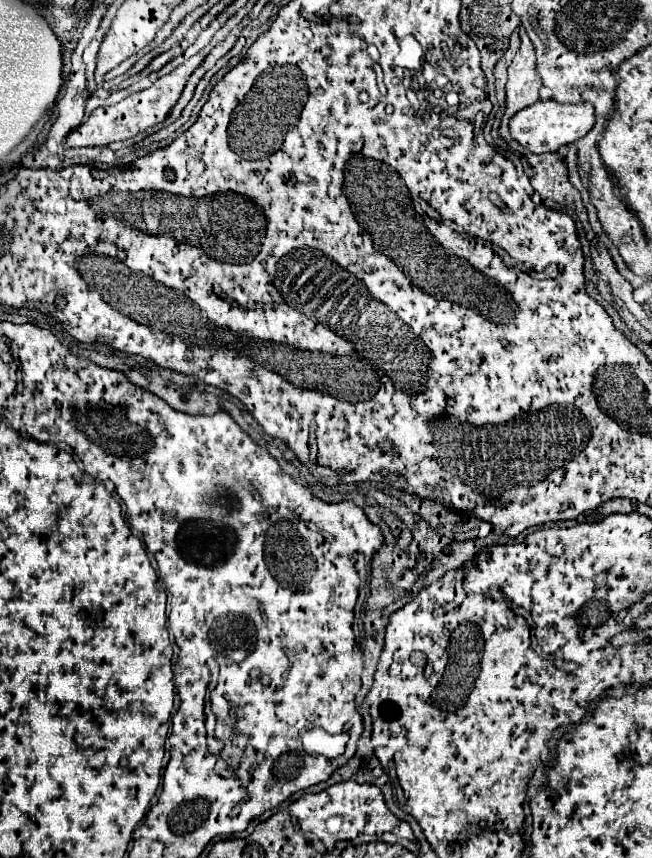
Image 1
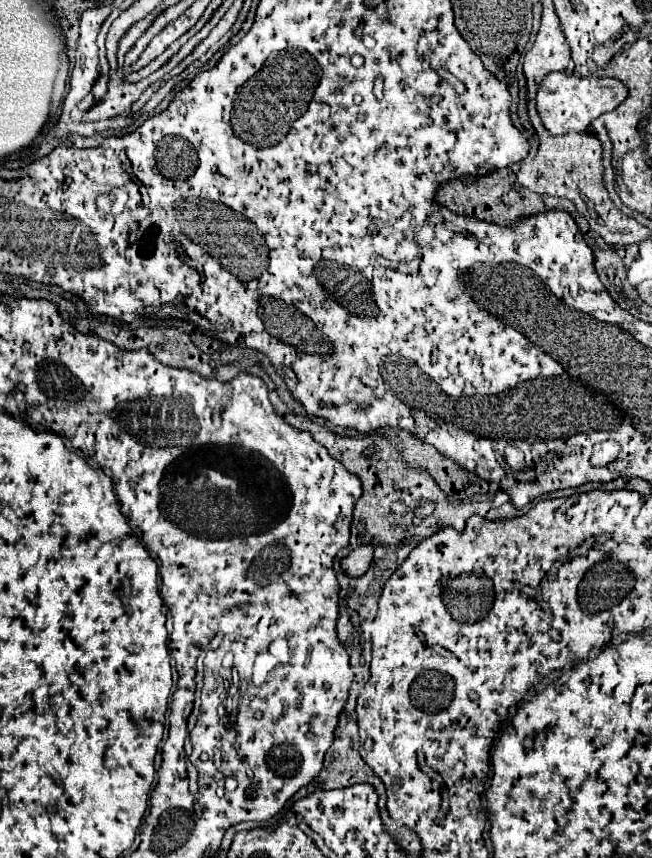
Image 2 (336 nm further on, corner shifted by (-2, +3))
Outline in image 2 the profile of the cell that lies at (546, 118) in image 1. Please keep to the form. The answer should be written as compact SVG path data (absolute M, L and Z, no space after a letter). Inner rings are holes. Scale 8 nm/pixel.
M551 72L543 78L539 92L537 92L537 110L545 124L545 128L553 134L567 134L567 132L585 132L587 126L605 112L617 108L629 90L617 78L597 78L597 76L577 76L567 72Z

